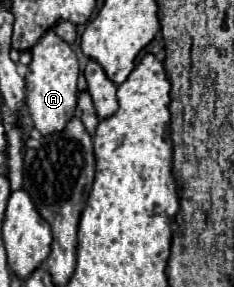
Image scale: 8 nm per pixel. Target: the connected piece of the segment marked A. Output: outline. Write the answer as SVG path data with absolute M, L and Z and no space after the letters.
M49 30L41 42L31 50L31 64L25 76L27 84L27 110L35 128L45 136L61 132L67 122L73 118L77 106L77 78L79 78L79 60L65 40L61 40L53 30Z

